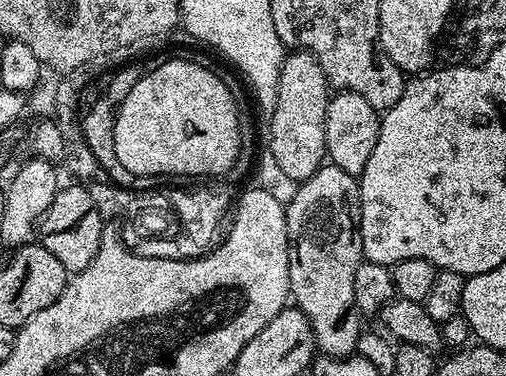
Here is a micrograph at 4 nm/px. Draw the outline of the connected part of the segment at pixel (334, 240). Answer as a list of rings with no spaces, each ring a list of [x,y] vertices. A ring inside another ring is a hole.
[[[328,162],[322,164],[318,172],[311,174],[311,178],[298,183],[295,198],[291,198],[291,202],[285,205],[285,217],[287,218],[287,238],[289,239],[289,294],[292,303],[307,318],[313,331],[316,351],[320,355],[330,356],[333,360],[342,360],[352,356],[356,353],[357,343],[363,331],[362,325],[357,325],[359,316],[355,311],[355,270],[363,262],[361,255],[361,186],[358,177],[347,174],[347,170],[339,170],[339,166],[334,164]]]

